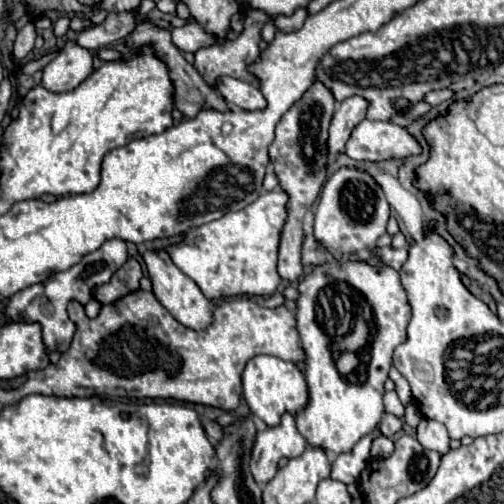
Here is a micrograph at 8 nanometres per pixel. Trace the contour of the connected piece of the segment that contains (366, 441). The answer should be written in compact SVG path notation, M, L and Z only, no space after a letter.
M374 430L372 434L364 436L350 452L342 452L336 456L334 464L332 464L332 474L330 478L334 480L340 480L344 484L352 484L352 482L358 482L360 478L360 472L366 468L368 460L370 460L370 444L372 440L378 436L380 432Z

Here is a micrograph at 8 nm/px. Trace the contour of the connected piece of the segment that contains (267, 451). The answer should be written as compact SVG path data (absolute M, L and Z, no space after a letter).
M286 412L278 426L258 432L250 458L250 470L254 480L258 482L272 480L278 470L278 460L284 454L290 454L290 458L294 458L300 456L304 450L306 450L306 440L296 430L294 416Z

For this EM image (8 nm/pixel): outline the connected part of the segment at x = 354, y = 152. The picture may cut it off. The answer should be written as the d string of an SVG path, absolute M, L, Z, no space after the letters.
M364 118L354 126L344 152L358 162L378 162L420 154L420 146L402 126Z

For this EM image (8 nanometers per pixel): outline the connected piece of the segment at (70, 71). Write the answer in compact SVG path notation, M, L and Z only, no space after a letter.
M74 40L66 42L62 52L44 68L42 86L50 92L68 92L74 90L94 72L92 54L86 48L80 48Z

